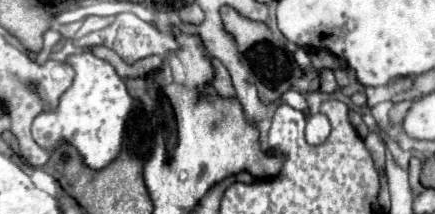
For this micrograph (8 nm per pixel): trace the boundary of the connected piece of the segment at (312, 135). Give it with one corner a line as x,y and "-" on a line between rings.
315,114
307,118
307,126
305,126
305,140
309,144
321,144
323,140
327,140
331,132
331,124
327,120
327,116
323,114

